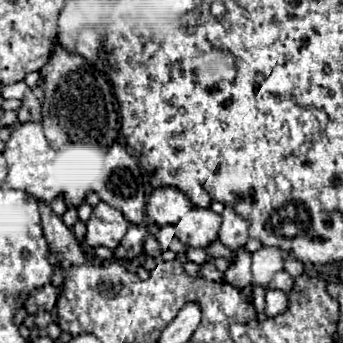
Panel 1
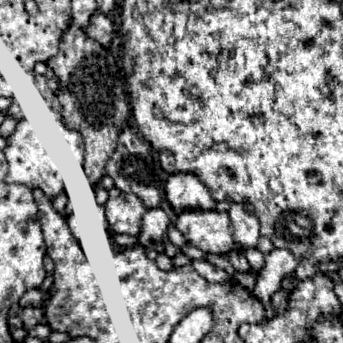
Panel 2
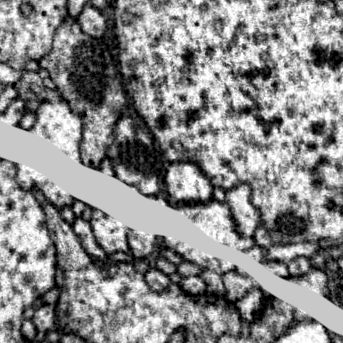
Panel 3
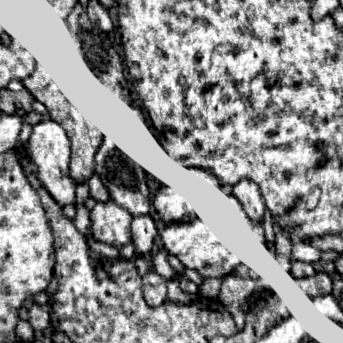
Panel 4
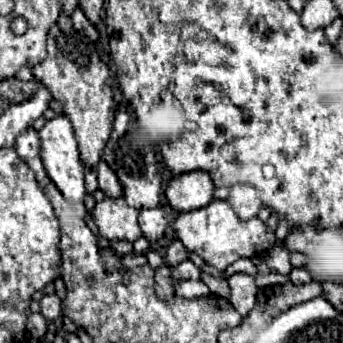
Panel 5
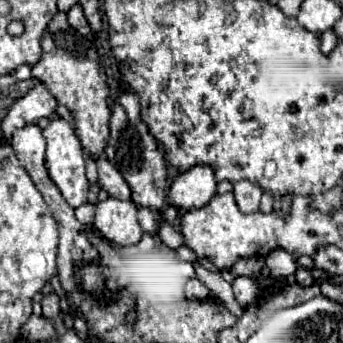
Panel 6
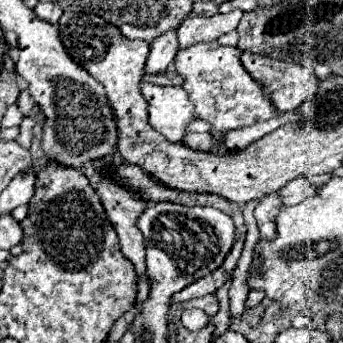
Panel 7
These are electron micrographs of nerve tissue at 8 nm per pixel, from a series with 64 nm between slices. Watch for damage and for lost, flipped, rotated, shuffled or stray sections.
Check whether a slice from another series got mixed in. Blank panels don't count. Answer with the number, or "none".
7

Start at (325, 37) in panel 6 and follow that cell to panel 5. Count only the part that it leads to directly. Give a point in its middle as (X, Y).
(333, 31)

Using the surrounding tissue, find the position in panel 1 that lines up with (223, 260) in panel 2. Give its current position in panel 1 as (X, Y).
(214, 257)

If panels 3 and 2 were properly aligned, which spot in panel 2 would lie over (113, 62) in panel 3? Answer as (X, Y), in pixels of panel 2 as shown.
(117, 68)

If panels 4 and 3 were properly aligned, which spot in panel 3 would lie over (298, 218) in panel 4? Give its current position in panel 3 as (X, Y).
(297, 215)

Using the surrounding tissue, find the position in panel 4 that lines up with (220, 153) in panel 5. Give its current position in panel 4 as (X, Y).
(223, 150)

